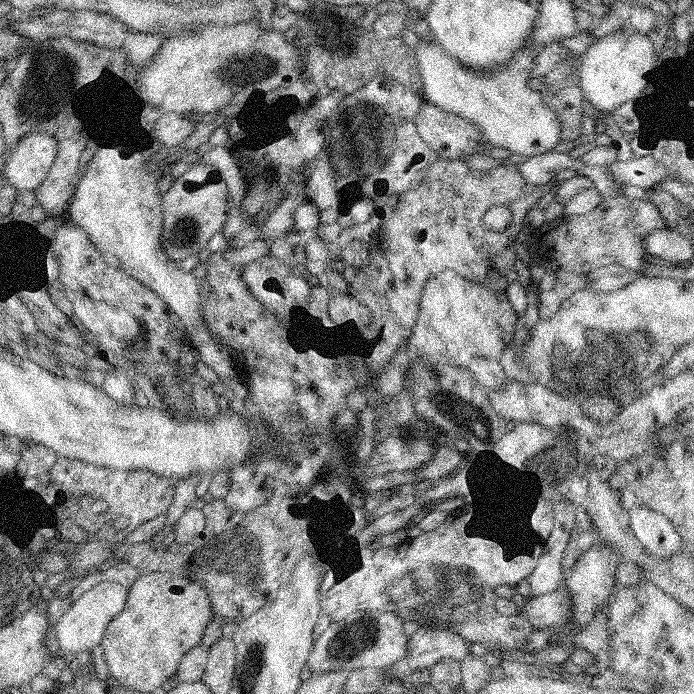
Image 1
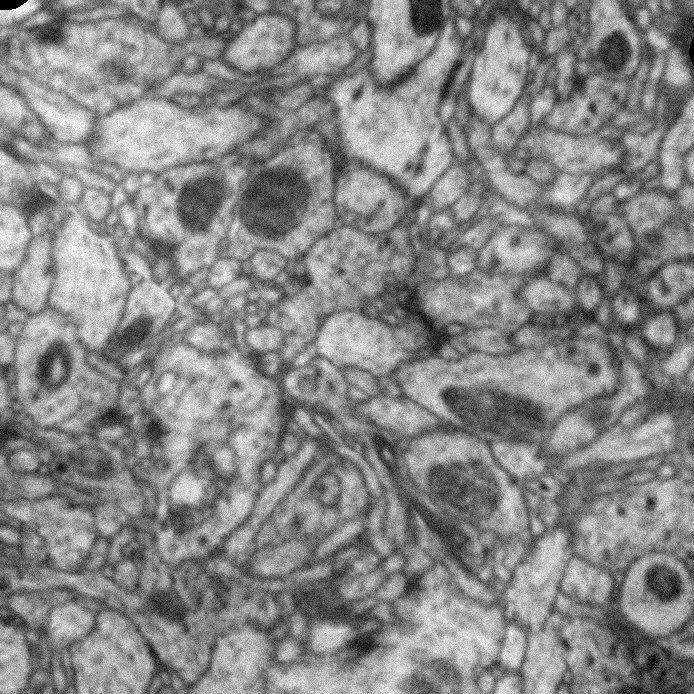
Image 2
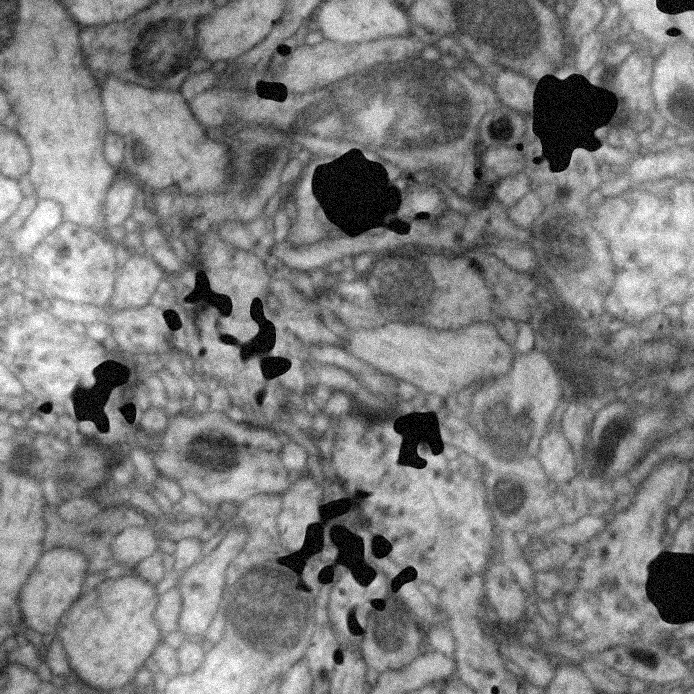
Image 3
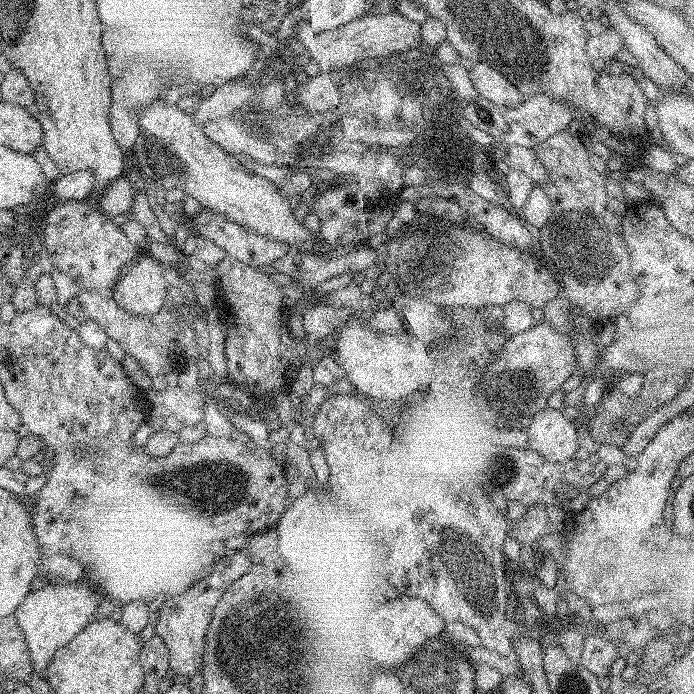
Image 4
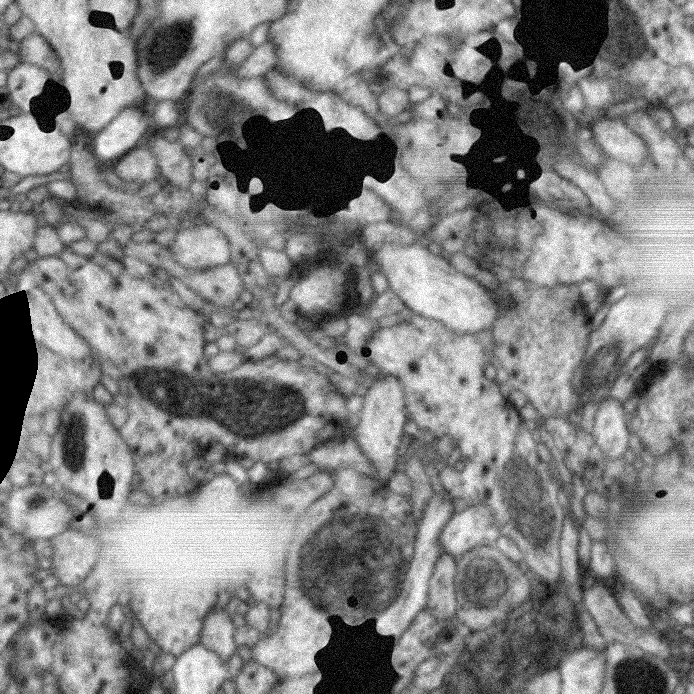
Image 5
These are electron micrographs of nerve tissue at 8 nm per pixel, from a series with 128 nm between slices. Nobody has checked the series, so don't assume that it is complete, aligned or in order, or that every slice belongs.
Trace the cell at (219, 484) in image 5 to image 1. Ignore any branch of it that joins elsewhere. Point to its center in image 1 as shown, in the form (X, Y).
(81, 628)

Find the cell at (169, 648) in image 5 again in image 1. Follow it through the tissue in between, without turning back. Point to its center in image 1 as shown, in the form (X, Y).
(165, 618)

